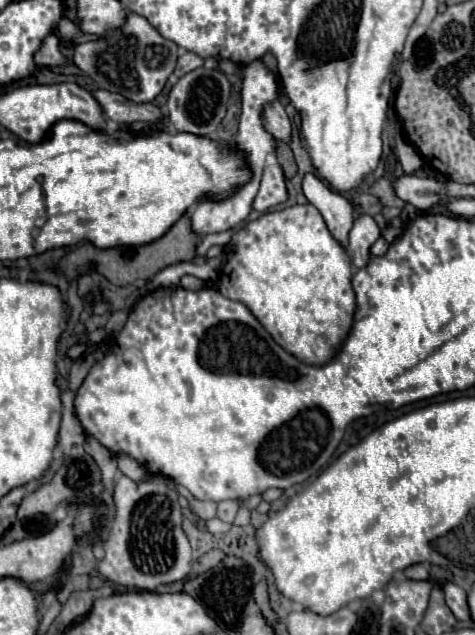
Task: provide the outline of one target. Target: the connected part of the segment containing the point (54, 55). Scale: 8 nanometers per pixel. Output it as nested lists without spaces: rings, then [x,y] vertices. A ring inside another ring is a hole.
[[[56,34],[46,38],[46,42],[42,44],[42,50],[38,50],[38,54],[34,56],[36,64],[40,64],[40,66],[64,66],[66,56],[60,52],[58,44],[60,44],[60,40]]]

